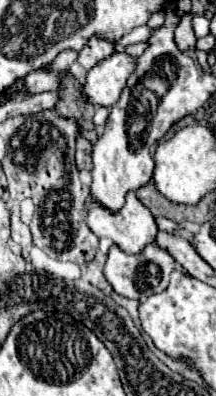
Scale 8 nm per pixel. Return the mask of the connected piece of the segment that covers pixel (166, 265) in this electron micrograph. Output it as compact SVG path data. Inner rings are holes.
M153 243L147 245L143 251L139 251L135 255L123 253L117 245L113 245L109 249L107 263L105 263L105 277L107 277L107 281L113 285L113 289L119 295L123 295L127 299L139 299L139 301L143 301L143 299L147 299L147 297L151 297L151 295L161 293L163 289L167 289L169 275L171 275L173 269L175 269L175 259L167 251L159 249Z

